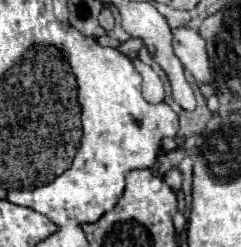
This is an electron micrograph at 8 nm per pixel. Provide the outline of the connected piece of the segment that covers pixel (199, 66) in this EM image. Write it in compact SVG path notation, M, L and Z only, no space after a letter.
M176 28L174 50L184 68L190 70L198 84L214 84L214 76L210 72L210 62L206 56L206 42L196 30Z

